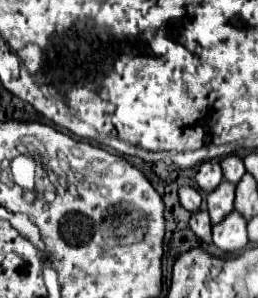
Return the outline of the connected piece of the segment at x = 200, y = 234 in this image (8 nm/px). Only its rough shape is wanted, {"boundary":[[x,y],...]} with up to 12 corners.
{"boundary":[[205,210],[191,216],[189,228],[201,242],[211,242],[211,222]]}

